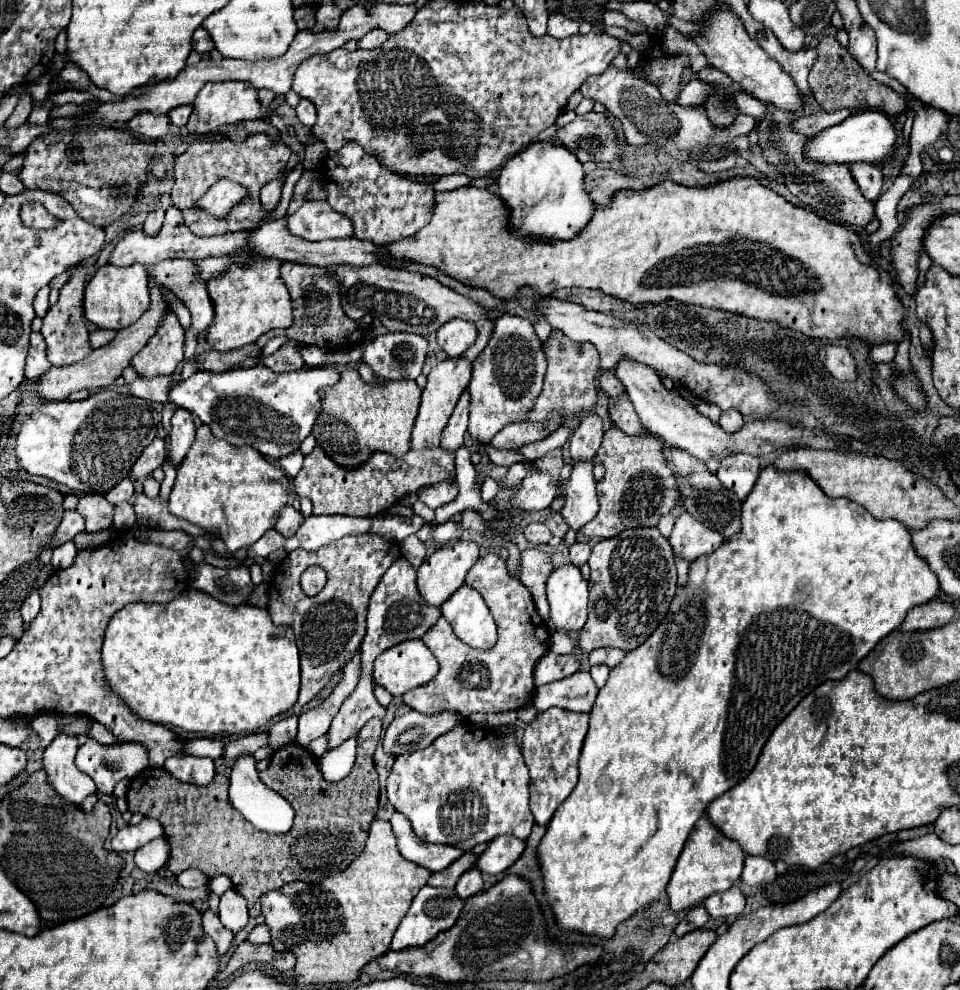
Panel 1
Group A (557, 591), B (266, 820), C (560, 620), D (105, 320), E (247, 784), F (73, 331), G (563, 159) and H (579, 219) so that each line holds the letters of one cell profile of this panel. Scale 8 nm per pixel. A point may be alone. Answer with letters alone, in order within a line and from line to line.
A C
B E
D
F
G H

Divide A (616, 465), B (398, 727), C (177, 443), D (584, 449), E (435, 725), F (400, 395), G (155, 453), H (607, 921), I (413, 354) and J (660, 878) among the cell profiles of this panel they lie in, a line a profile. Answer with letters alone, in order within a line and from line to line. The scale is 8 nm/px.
A
B E
C
D
F
G
H J
I

